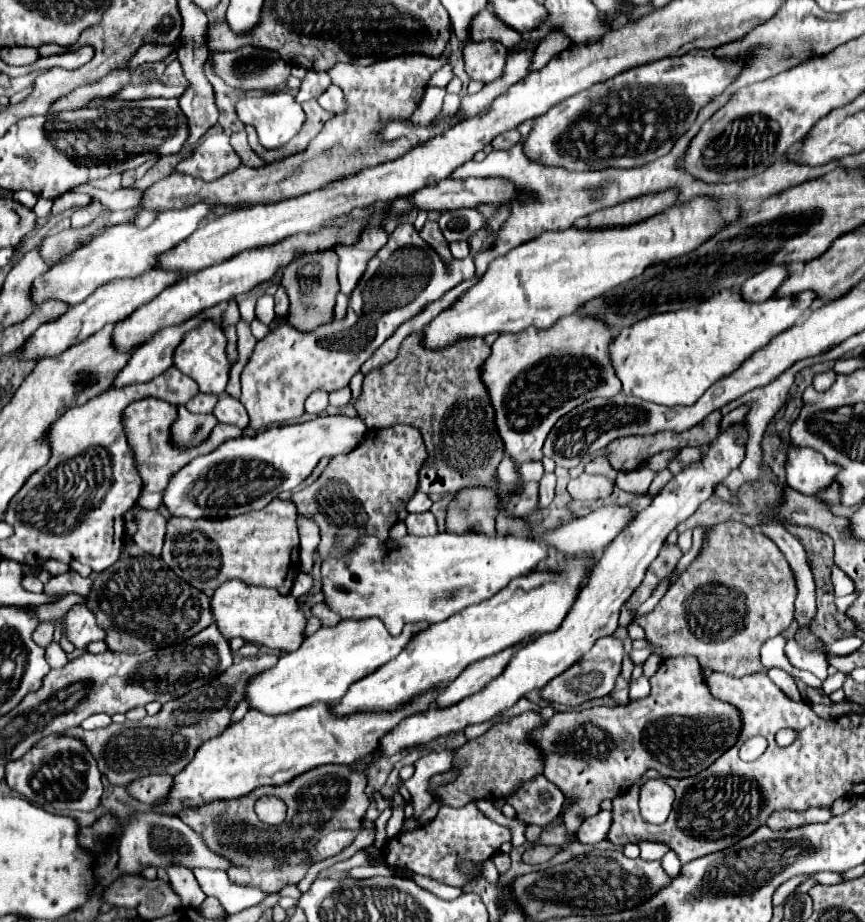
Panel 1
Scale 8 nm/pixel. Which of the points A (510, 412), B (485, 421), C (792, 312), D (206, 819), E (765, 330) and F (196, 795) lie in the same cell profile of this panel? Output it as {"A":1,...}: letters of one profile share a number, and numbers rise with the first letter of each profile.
{"A":1,"B":2,"C":3,"D":4,"E":3,"F":5}

